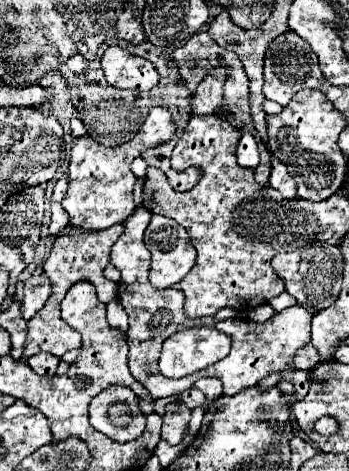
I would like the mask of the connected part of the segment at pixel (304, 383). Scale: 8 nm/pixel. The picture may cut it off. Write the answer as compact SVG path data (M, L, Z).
M286 370L282 372L284 378L290 378L294 382L294 388L296 388L296 398L304 398L306 396L306 390L310 390L310 372L292 372L292 370Z

